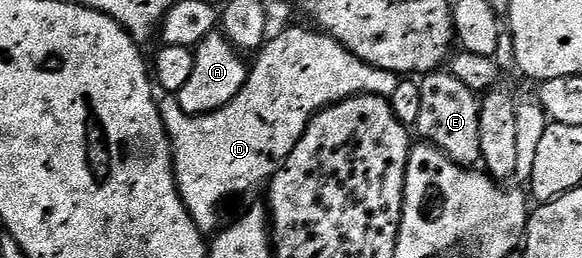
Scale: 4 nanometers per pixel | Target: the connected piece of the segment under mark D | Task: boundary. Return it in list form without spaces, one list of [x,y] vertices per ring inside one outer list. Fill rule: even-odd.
[[[288,27],[281,35],[273,34],[255,56],[244,87],[222,109],[208,115],[187,115],[175,97],[159,100],[160,116],[172,142],[172,167],[176,170],[176,188],[199,231],[212,233],[221,226],[220,206],[231,195],[244,195],[256,186],[267,184],[281,163],[298,145],[302,133],[312,116],[332,103],[340,103],[351,95],[383,95],[391,97],[398,89],[401,76],[392,71],[378,69],[350,53],[337,39],[319,30],[307,31],[304,27]]]

